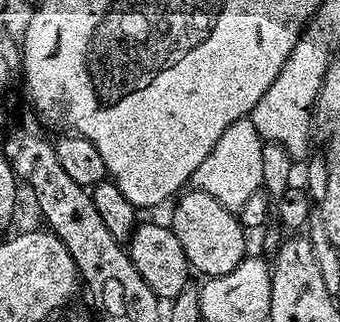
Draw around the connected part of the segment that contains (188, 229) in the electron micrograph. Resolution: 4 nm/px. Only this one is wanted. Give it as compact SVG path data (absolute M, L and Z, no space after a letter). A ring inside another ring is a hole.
M189 190L173 206L171 227L179 238L183 254L187 254L189 267L194 273L202 272L202 277L205 278L231 274L231 270L235 270L235 266L239 266L239 262L245 260L246 229L242 228L240 219L217 202L211 194Z

